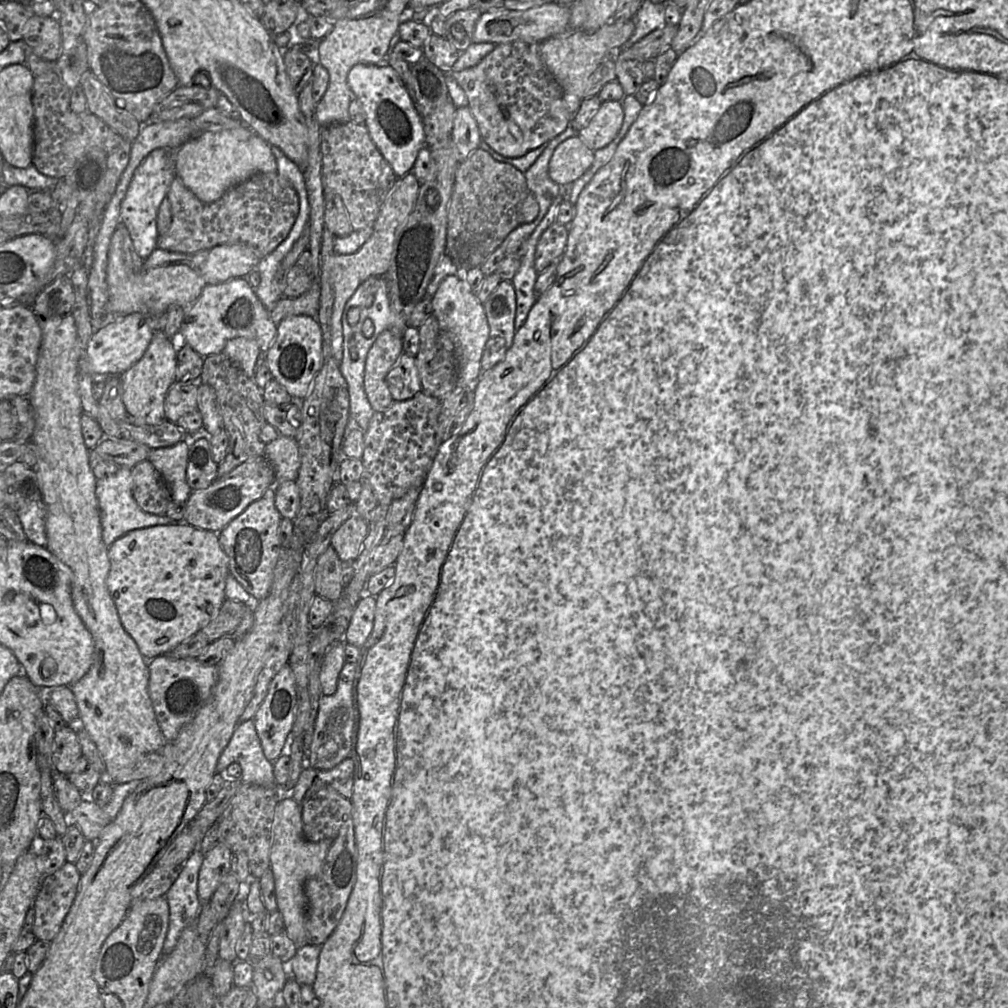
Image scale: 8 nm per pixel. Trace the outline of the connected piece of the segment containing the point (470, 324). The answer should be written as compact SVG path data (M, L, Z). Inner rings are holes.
M449 275L445 277L431 298L432 314L439 323L440 330L449 336L454 344L457 359L458 380L461 387L475 387L481 370L482 354L489 337L489 325L484 305L473 293L473 288L462 275Z

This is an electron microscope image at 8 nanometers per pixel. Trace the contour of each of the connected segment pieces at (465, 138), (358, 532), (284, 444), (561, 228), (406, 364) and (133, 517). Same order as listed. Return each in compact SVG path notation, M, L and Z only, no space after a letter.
M468 106L456 109L451 139L457 149L457 160L463 162L481 142L477 123Z
M355 512L335 531L330 546L335 549L342 562L354 561L361 552L367 534L366 519Z
M280 435L265 445L264 456L272 465L277 482L296 480L300 455L295 438Z
M554 222L540 236L535 251L535 269L544 271L563 255L568 238L568 226Z
M404 352L386 376L386 382L394 401L412 398L422 390L416 359Z
M120 466L118 471L113 475L97 479L96 496L100 507L102 538L107 546L134 529L162 524L188 523L184 518L174 520L165 514L157 515L143 510L133 496L132 468L130 467Z

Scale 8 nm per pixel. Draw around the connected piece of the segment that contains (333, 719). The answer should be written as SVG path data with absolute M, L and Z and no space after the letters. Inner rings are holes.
M346 662L339 675L336 692L330 696L320 696L311 742L307 750L306 764L308 767L327 771L348 757L352 757L352 746L356 732L355 674L356 663Z

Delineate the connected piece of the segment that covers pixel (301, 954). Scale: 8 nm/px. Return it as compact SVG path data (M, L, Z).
M322 945L298 946L295 955L287 964L290 976L300 985L314 985L321 949Z

